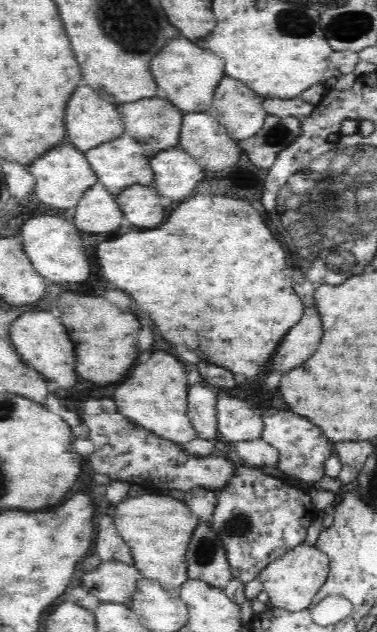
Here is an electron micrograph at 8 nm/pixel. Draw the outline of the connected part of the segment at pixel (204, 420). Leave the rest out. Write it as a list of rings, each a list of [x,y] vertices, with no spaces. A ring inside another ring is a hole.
[[[195,383],[188,389],[188,414],[193,430],[205,440],[215,440],[218,434],[217,401],[218,391],[205,384]]]

